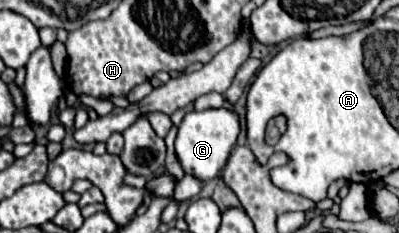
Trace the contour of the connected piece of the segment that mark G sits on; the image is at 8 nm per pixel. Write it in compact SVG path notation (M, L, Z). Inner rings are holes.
M207 108L201 112L199 110L187 112L175 140L175 152L181 168L199 180L215 178L223 170L227 156L237 142L239 132L241 132L241 124L239 124L239 114L235 110Z

